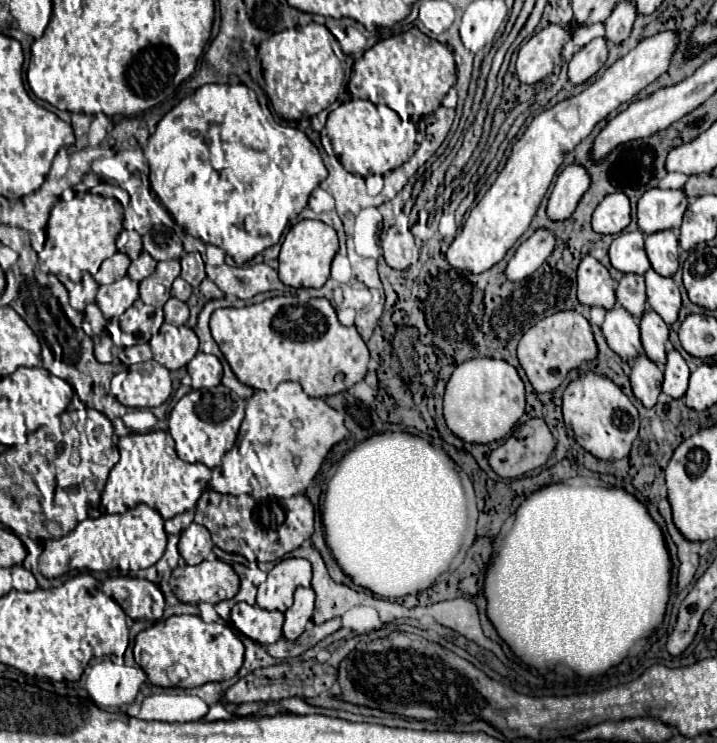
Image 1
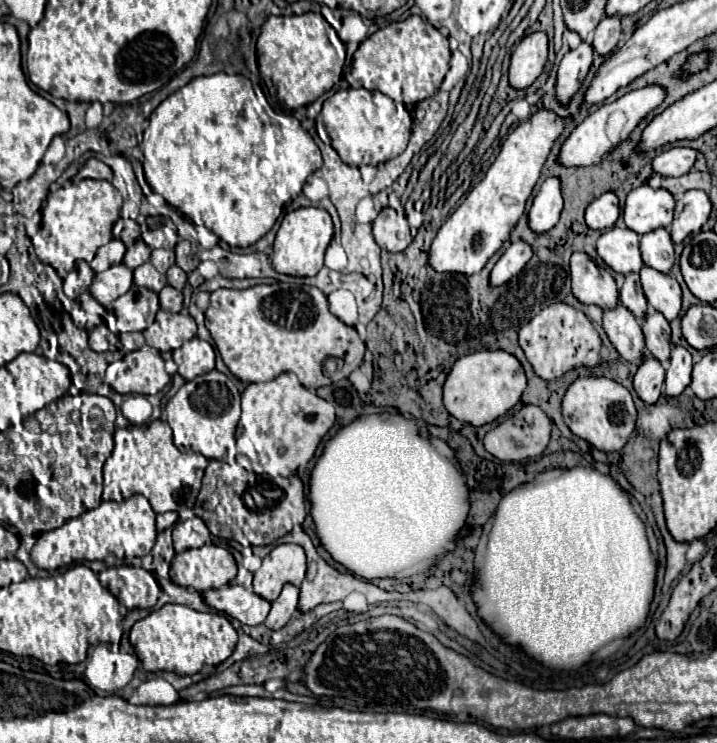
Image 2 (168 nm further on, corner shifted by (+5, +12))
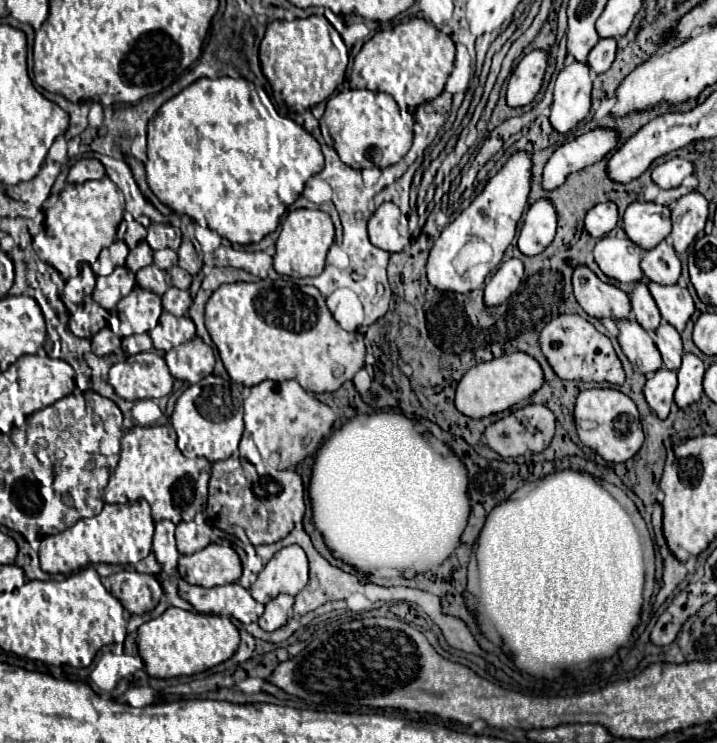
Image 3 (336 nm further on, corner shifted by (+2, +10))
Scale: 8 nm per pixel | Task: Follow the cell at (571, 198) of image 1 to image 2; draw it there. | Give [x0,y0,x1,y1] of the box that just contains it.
[528,178,562,234]

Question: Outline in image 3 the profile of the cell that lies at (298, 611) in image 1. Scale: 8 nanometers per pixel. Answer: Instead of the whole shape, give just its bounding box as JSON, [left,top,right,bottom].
[257,594,295,632]

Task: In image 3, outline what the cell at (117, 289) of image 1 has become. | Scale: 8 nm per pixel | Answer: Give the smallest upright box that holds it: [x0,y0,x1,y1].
[93,268,135,312]

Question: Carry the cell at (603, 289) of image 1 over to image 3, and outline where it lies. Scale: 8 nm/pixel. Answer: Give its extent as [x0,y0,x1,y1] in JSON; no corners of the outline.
[573,266,631,318]

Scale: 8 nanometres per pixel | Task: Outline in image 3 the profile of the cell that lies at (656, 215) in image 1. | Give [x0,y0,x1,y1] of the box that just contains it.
[623,202,671,248]

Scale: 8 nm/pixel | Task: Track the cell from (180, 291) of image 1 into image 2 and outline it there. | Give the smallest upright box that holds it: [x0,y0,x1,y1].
[166,266,188,290]

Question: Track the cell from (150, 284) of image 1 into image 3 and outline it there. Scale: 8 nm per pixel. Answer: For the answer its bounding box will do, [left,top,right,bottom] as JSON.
[137,264,169,294]

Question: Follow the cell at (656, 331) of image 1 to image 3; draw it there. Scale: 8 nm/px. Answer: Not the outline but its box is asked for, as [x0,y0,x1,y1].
[655,320,683,370]

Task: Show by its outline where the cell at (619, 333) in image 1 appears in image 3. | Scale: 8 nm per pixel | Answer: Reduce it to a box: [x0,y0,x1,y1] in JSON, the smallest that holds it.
[617,320,661,374]

